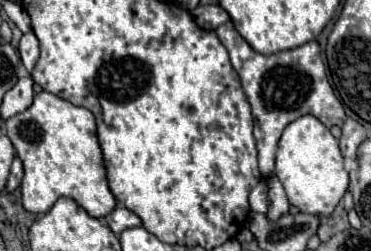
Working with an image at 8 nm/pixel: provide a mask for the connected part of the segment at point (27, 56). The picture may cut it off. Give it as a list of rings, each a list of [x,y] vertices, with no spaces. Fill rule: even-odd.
[[[32,31],[26,33],[26,35],[22,35],[18,53],[20,53],[20,59],[22,59],[24,67],[26,67],[28,71],[32,71],[34,65],[36,65],[36,61],[38,61],[38,55],[40,55],[40,53],[38,53],[38,39],[36,39],[36,35],[34,35]]]

